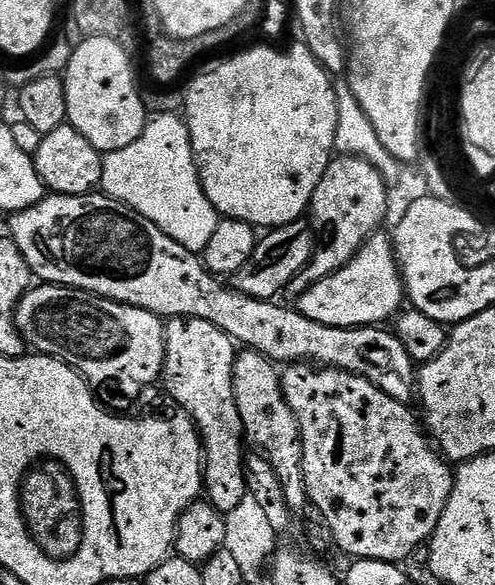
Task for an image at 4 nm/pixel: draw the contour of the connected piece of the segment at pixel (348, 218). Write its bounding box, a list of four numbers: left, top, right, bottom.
[285,156,392,298]

